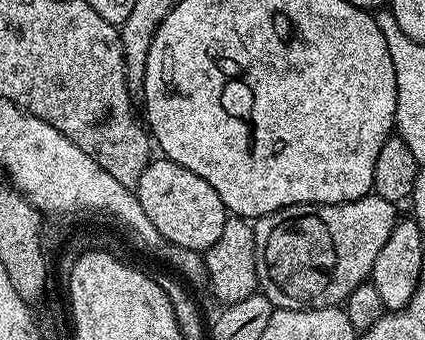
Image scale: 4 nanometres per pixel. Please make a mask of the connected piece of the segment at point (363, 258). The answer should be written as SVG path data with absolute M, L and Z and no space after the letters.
M369 193L349 203L299 203L260 216L252 228L259 294L265 295L273 308L286 311L340 307L371 276L378 252L394 233L396 211L397 204Z

